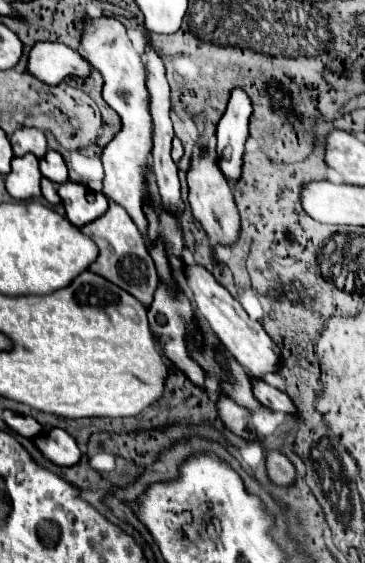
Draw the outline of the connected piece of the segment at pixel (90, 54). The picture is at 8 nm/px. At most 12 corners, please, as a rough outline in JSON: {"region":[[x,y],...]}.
{"region":[[86,18],[80,48],[122,120],[102,192],[146,238],[152,116],[146,70],[116,18]]}

